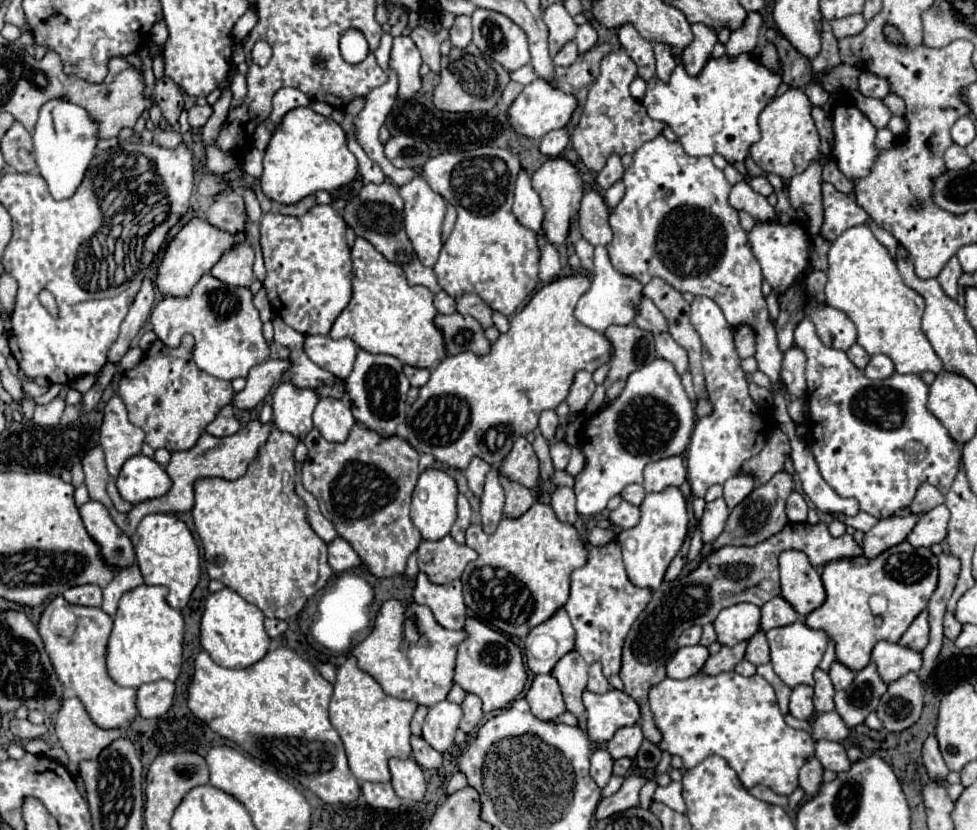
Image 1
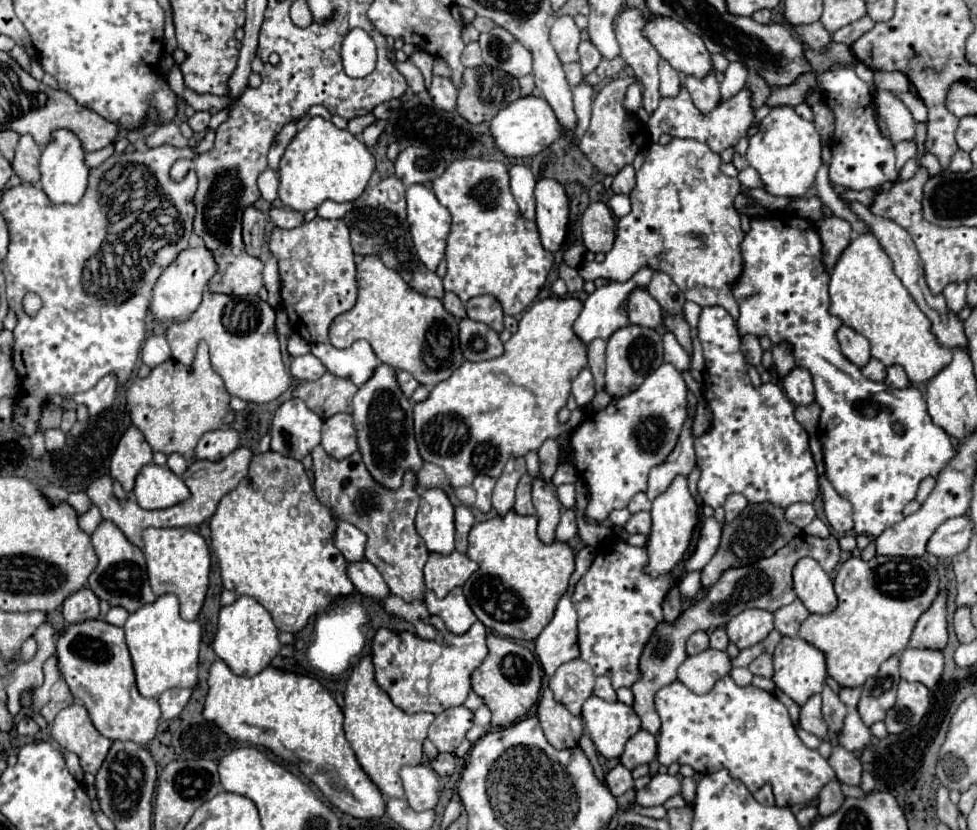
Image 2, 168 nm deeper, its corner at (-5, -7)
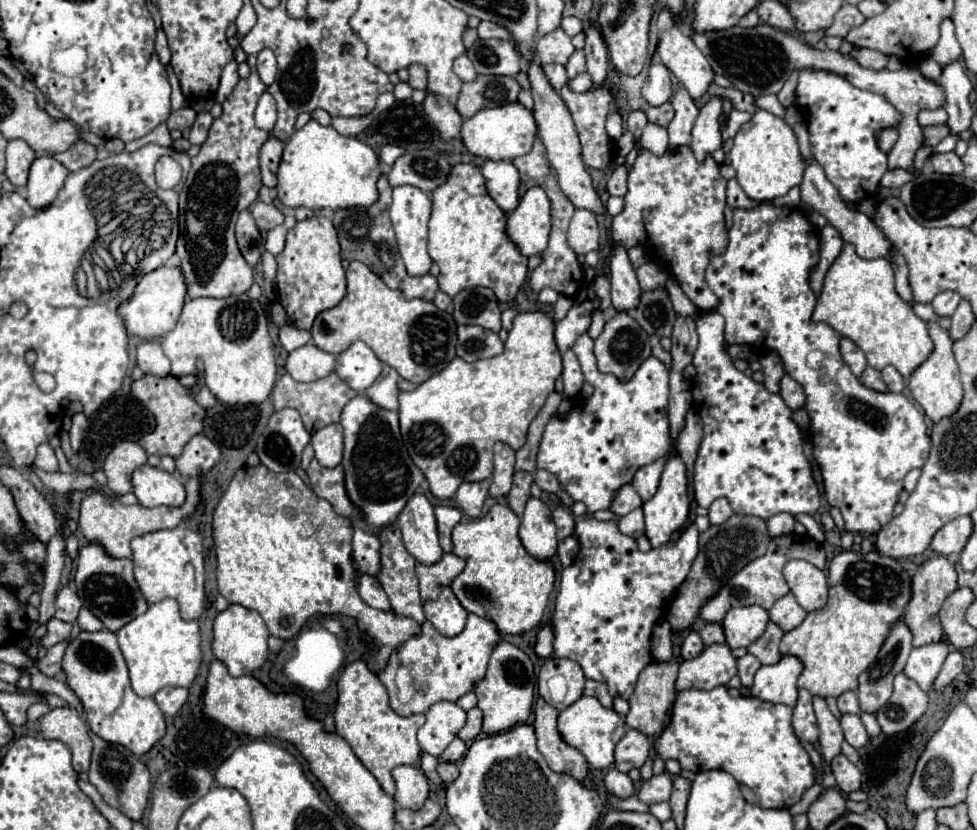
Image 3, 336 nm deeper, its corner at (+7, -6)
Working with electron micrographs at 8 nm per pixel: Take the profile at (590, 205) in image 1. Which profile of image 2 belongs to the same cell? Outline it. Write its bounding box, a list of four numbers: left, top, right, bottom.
[581,203,615,253]

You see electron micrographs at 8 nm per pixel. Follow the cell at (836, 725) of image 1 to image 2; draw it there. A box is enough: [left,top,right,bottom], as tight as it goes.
[839,709,871,751]

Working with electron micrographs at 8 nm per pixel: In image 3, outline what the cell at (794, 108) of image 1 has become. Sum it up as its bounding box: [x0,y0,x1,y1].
[729,110,805,202]

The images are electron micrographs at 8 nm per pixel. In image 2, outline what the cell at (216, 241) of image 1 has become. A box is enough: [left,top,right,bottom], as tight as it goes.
[149,247,215,323]

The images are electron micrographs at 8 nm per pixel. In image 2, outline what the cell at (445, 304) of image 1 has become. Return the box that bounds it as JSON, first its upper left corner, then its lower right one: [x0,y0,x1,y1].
[443,293,465,319]

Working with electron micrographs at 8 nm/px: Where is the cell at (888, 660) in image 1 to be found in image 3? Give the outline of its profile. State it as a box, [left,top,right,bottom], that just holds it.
[903,642,949,692]

